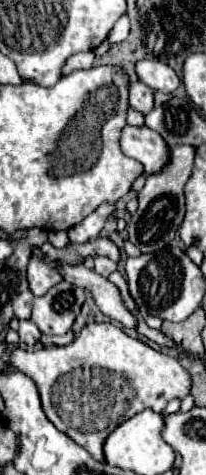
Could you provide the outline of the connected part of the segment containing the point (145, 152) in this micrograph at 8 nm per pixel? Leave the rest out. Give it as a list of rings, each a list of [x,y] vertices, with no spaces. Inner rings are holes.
[[[126,125],[120,139],[124,155],[140,161],[148,175],[158,175],[170,163],[170,147],[148,127]]]

